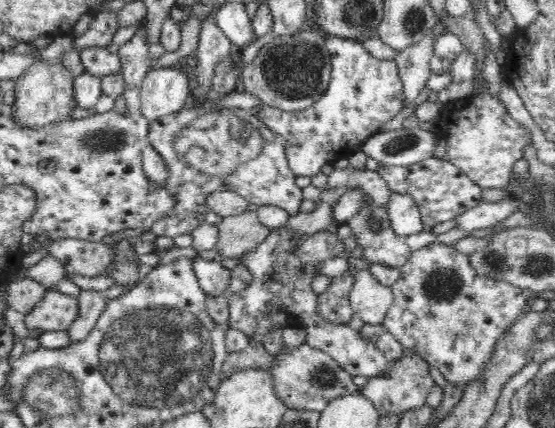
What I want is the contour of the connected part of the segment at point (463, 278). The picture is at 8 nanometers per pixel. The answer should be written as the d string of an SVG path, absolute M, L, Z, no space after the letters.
M433 243L414 251L408 263L401 269L400 279L391 289L393 302L383 326L396 336L404 348L413 349L430 366L439 369L447 383L459 385L464 390L488 365L496 343L508 331L510 323L516 323L522 313L529 311L529 300L522 295L521 288L478 276L470 263L469 255L444 243Z

